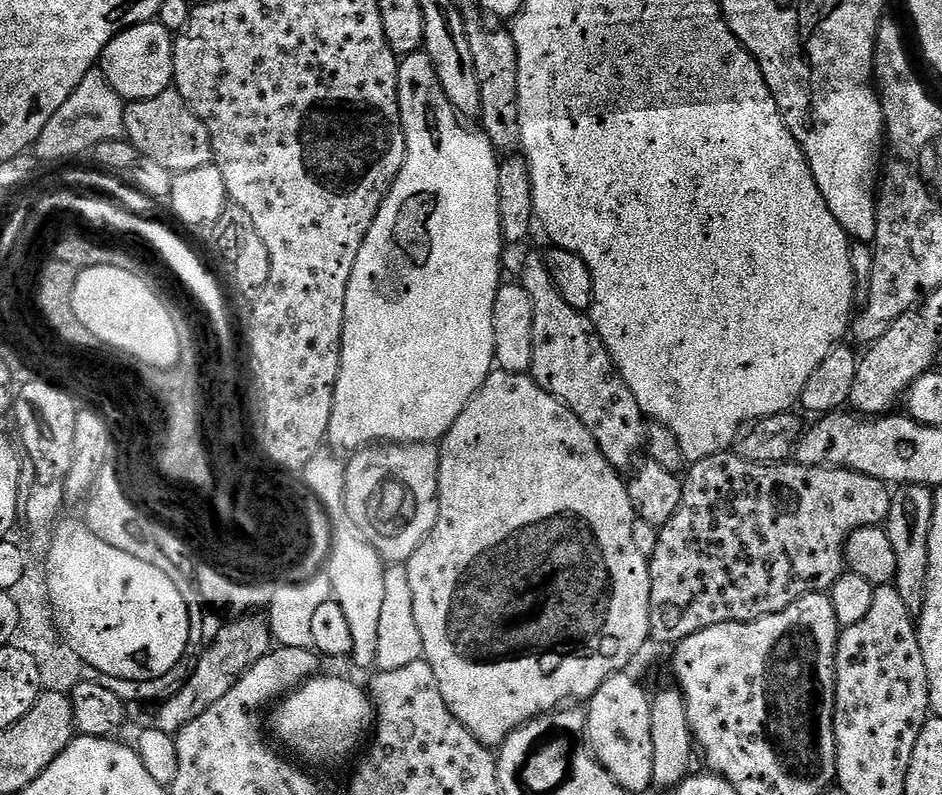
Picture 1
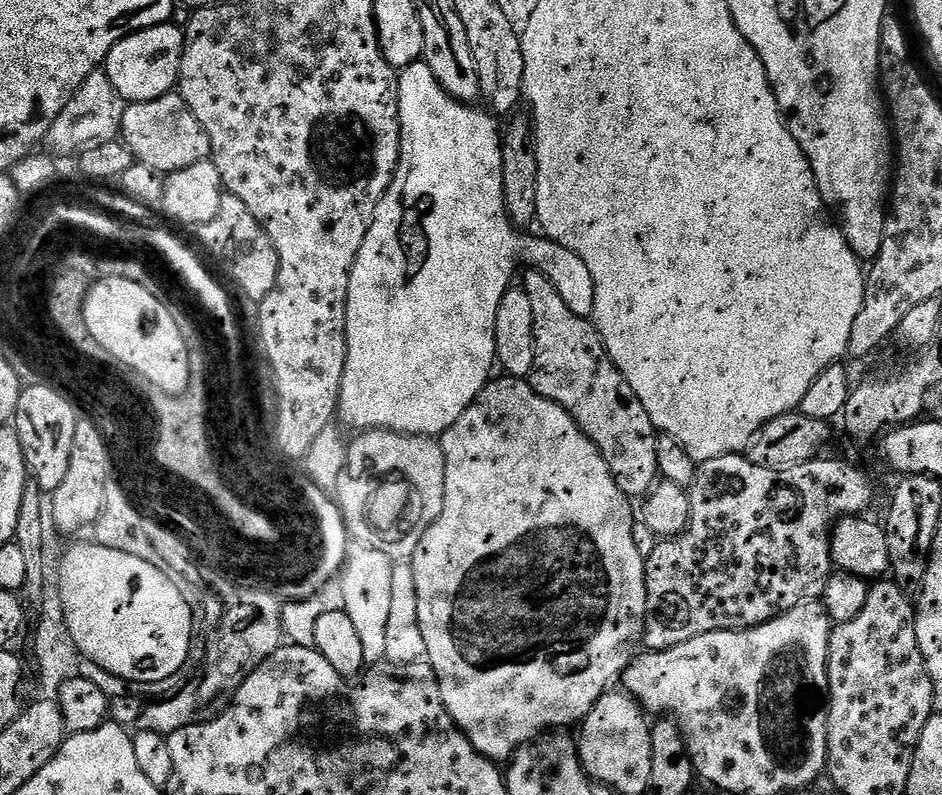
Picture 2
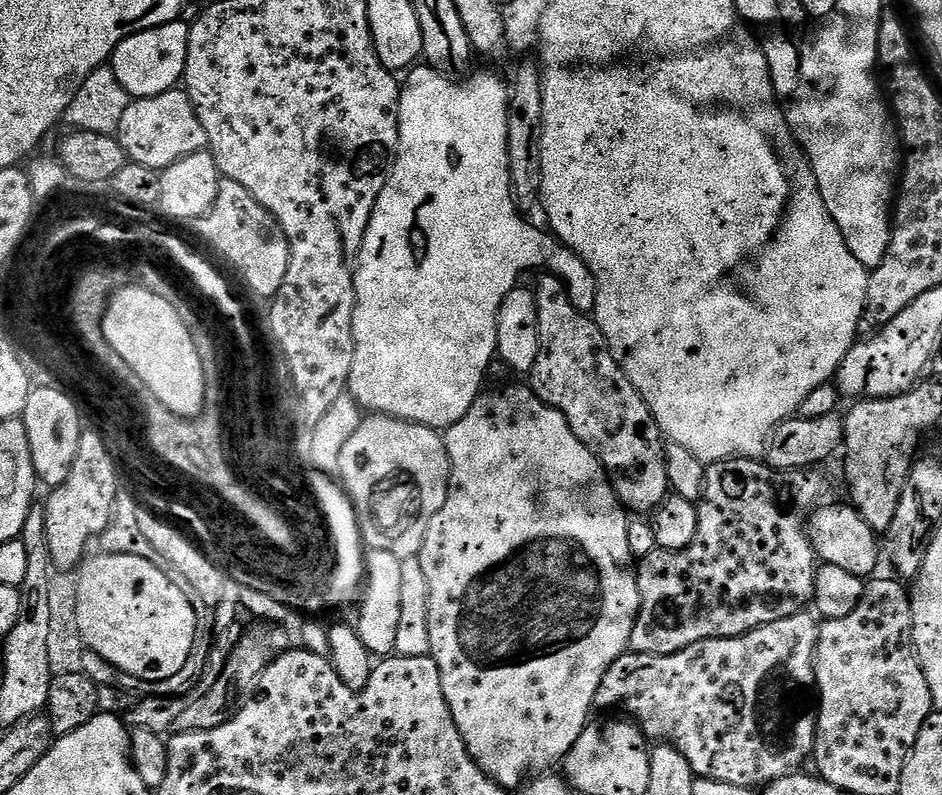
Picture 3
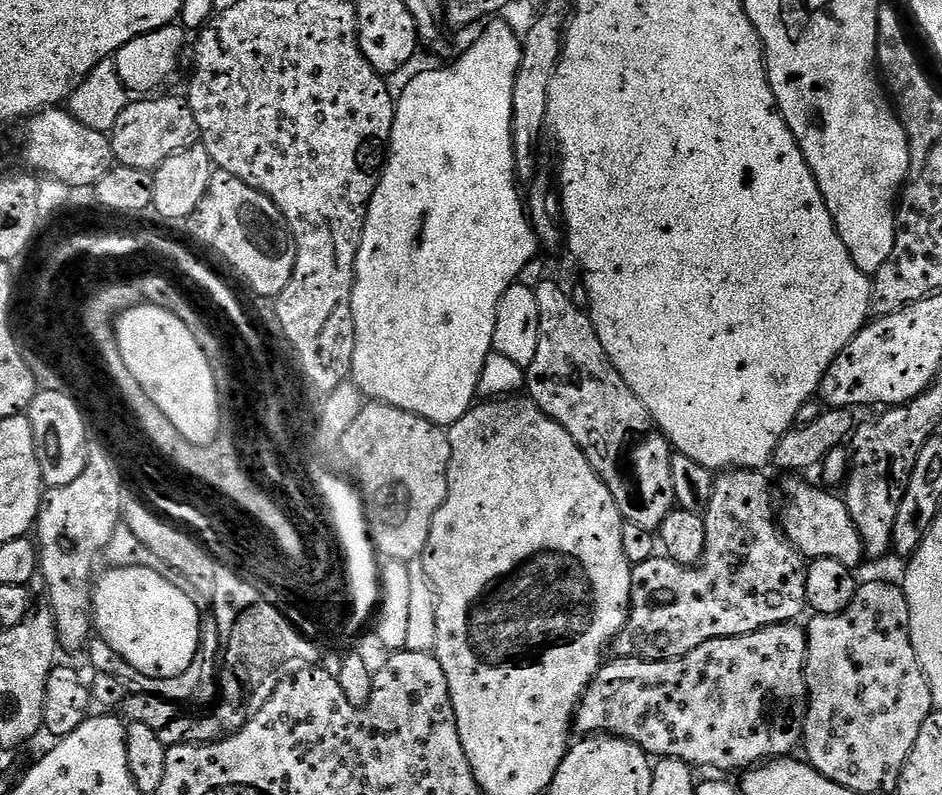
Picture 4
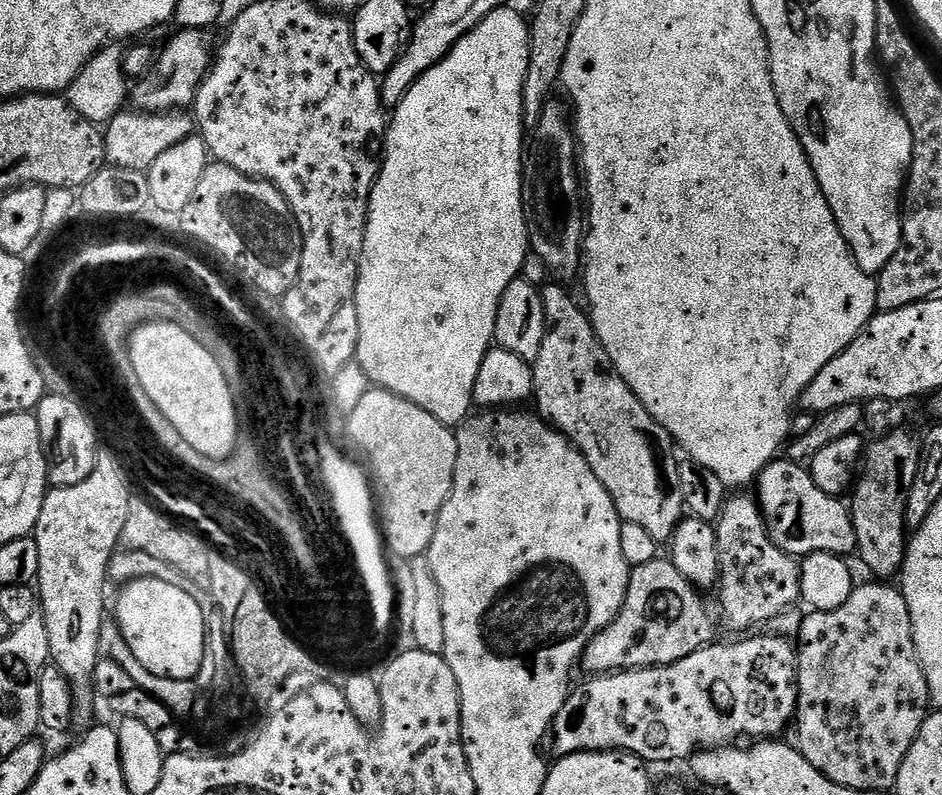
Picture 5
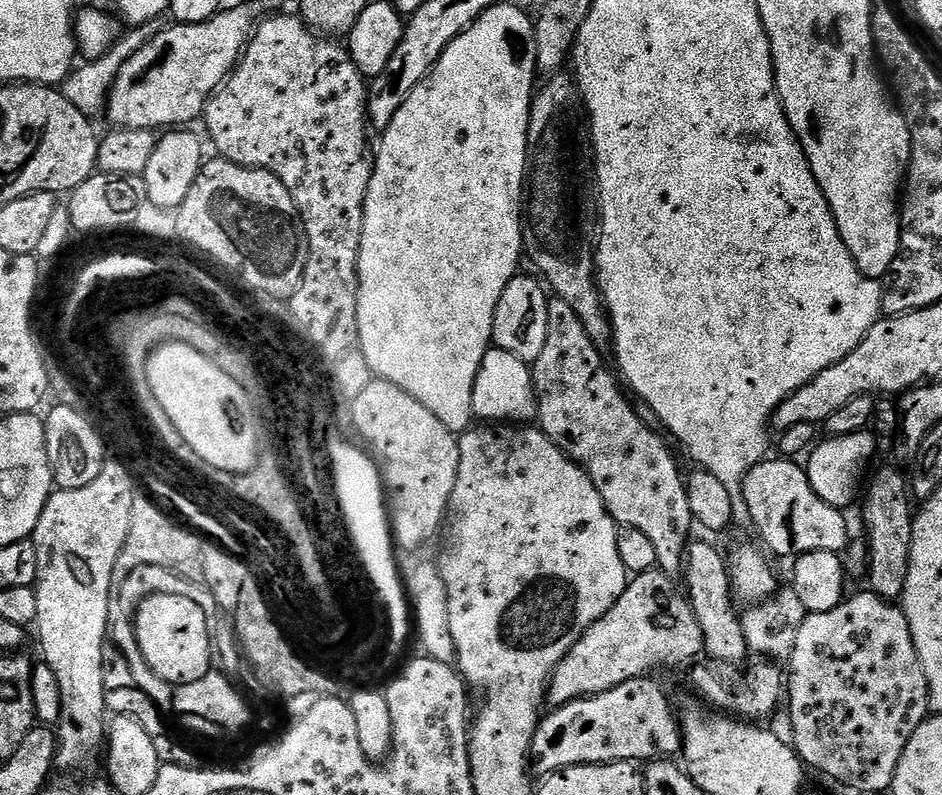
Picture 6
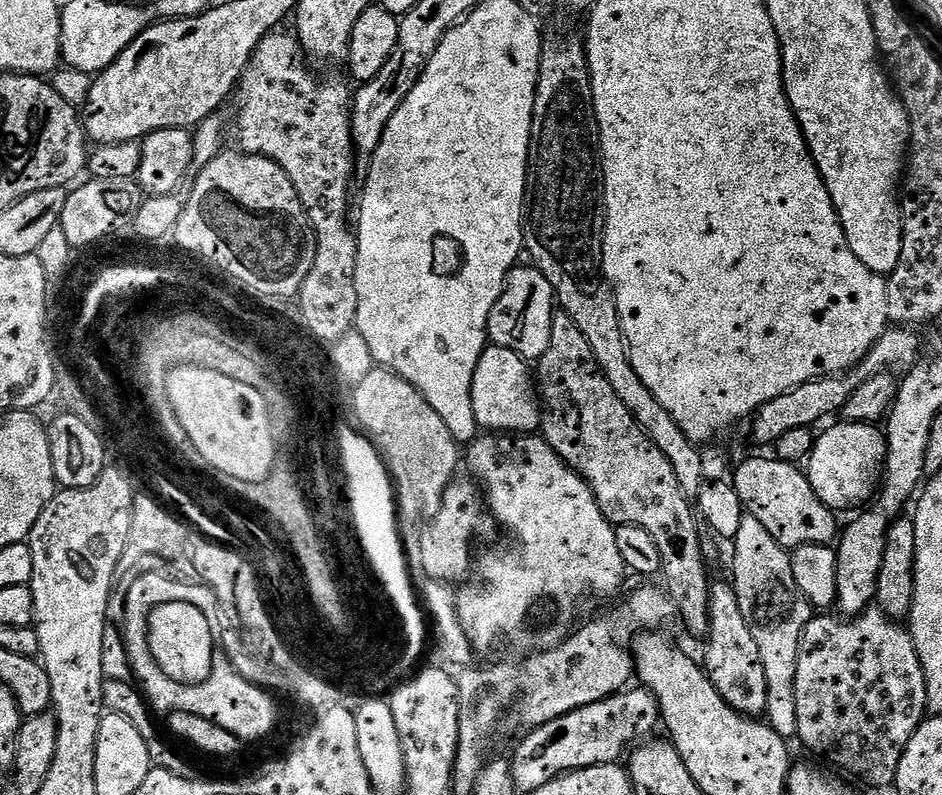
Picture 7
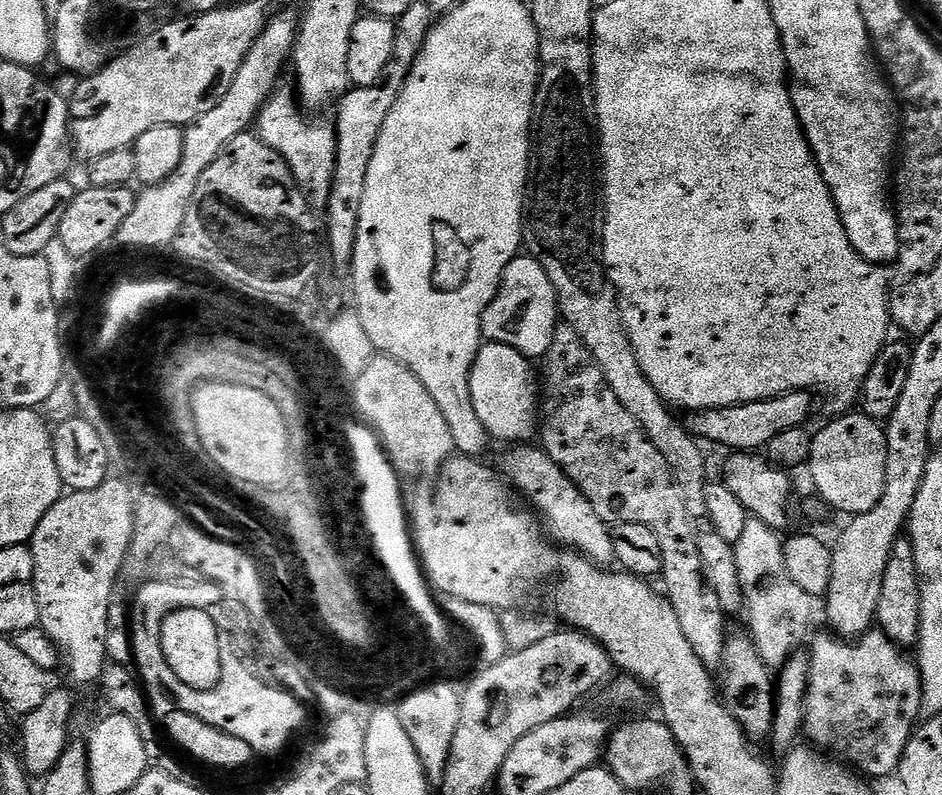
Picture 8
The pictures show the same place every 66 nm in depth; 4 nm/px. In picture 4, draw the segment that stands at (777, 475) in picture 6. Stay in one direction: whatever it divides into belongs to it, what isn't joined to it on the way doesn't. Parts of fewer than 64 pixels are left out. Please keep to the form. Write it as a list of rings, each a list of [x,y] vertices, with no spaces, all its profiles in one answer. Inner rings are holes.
[[[792,478],[789,479],[792,480],[788,484],[788,497],[785,498],[784,500],[784,508],[782,504],[782,511],[779,513],[778,516],[778,523],[781,528],[784,529],[784,536],[789,540],[792,545],[794,545],[795,548],[797,548],[800,552],[800,555],[805,557],[805,558],[811,558],[812,560],[821,560],[822,558],[834,558],[838,562],[842,562],[842,566],[846,566],[847,568],[856,570],[859,569],[859,564],[860,563],[865,563],[866,557],[864,555],[864,547],[862,546],[862,542],[860,541],[860,535],[858,534],[858,530],[854,526],[854,518],[850,518],[850,510],[845,506],[843,499],[839,495],[836,496],[831,496],[830,493],[828,492],[823,492],[828,491],[825,490],[823,487],[820,488],[815,488],[814,485],[812,484],[799,484],[798,481],[799,479]]]

